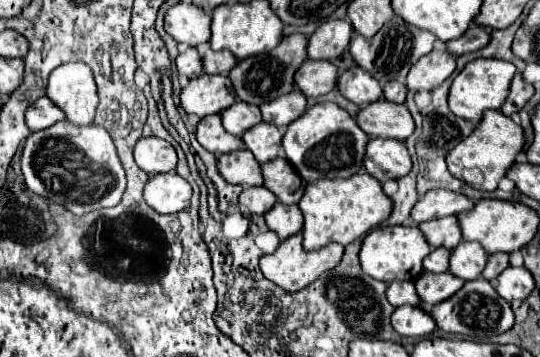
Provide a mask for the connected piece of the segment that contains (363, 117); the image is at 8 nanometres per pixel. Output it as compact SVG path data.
M385 99L361 107L357 123L361 125L361 129L365 129L365 133L381 139L405 141L415 131L415 121L409 109Z

